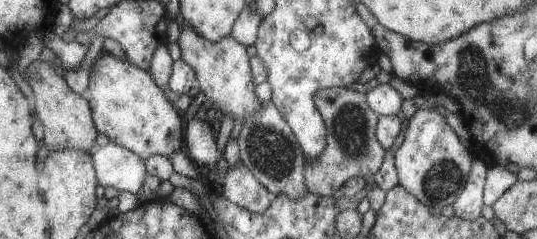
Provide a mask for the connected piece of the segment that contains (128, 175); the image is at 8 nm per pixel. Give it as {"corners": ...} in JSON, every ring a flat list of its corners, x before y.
{"corners":[[109,142,96,147,91,153,91,161,103,187,113,187,123,192,138,194,145,175,144,162,132,150]]}

